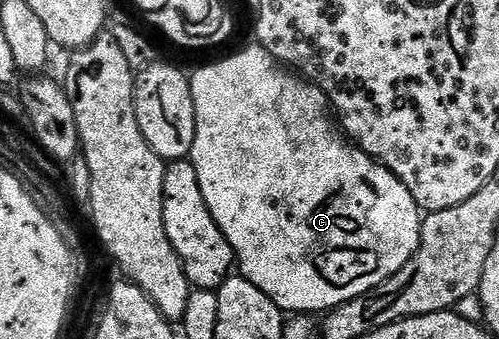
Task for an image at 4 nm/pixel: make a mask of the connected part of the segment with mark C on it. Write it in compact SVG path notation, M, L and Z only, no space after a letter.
M260 46L252 47L245 48L242 52L219 61L218 64L209 64L195 74L192 73L197 125L191 159L195 166L195 174L199 174L199 190L203 190L203 202L207 202L211 218L215 218L219 230L223 230L227 242L233 247L235 264L240 275L259 286L259 290L263 290L263 294L267 294L267 298L271 298L271 302L275 302L275 306L280 308L282 313L325 314L338 308L340 304L347 303L348 300L367 294L375 286L391 278L391 274L395 274L413 257L415 250L421 245L423 213L417 207L415 198L411 198L407 186L403 186L403 182L399 182L399 178L393 172L388 172L364 150L346 139L338 121L331 115L331 105L325 97L324 90L300 75L286 70L267 49Z

